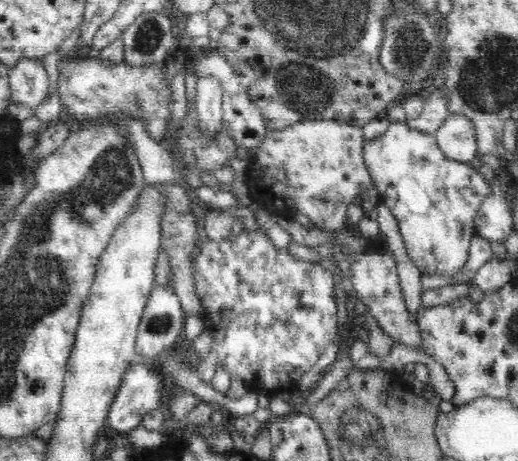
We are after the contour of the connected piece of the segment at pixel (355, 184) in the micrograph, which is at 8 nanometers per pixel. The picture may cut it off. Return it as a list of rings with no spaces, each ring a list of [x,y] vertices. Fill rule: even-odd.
[[[302,120],[282,130],[269,130],[252,157],[254,164],[248,174],[248,186],[261,188],[254,192],[254,197],[259,200],[263,209],[277,217],[282,214],[295,216],[301,212],[310,218],[314,226],[330,233],[345,229],[351,226],[346,223],[348,204],[373,185],[366,163],[362,160],[364,142],[362,127],[334,120]]]

